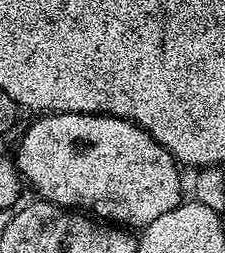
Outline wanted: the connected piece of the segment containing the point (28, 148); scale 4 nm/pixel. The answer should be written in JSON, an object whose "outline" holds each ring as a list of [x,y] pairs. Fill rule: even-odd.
{"outline":[[[57,112],[47,113],[45,116],[38,116],[34,123],[22,134],[22,139],[18,142],[18,158],[16,165],[19,174],[35,190],[37,197],[44,202],[51,202],[57,206],[73,208],[79,212],[85,212],[99,220],[105,220],[110,224],[121,224],[126,228],[141,228],[152,224],[152,220],[157,220],[164,216],[164,212],[172,212],[179,202],[183,201],[182,189],[180,188],[179,163],[158,143],[148,132],[141,130],[135,122],[129,122],[123,118],[114,118],[110,114],[59,114]]]}

